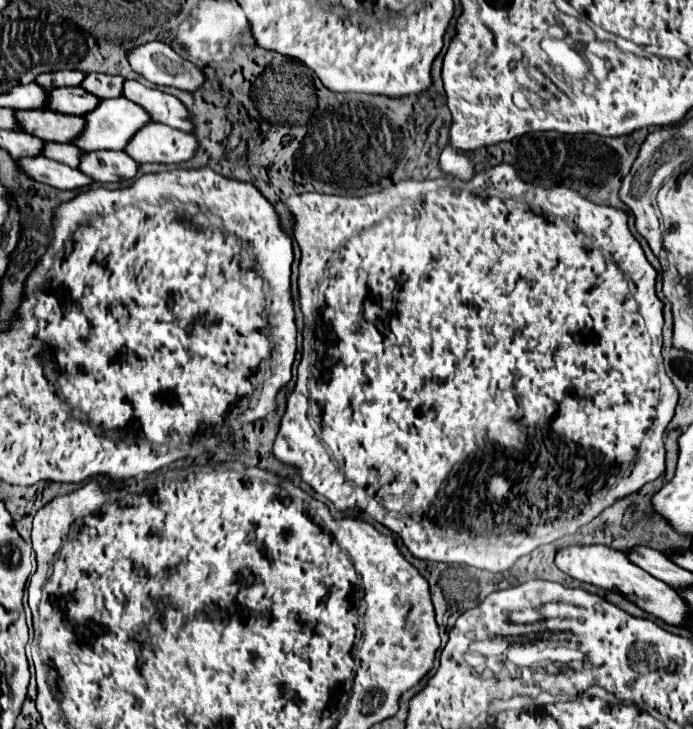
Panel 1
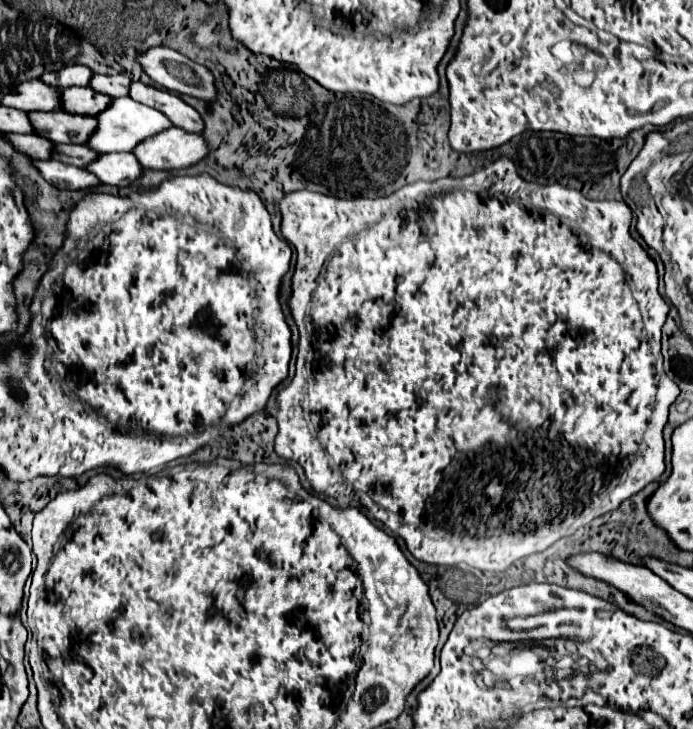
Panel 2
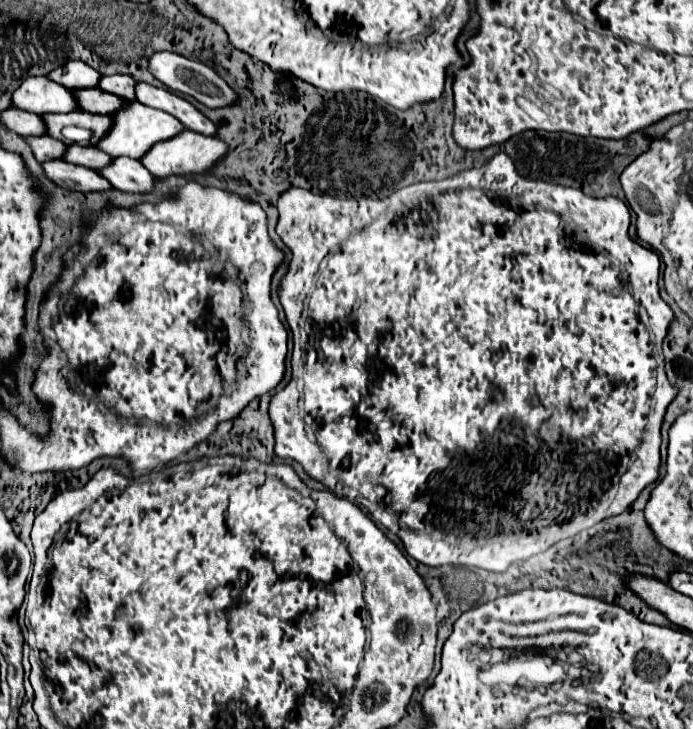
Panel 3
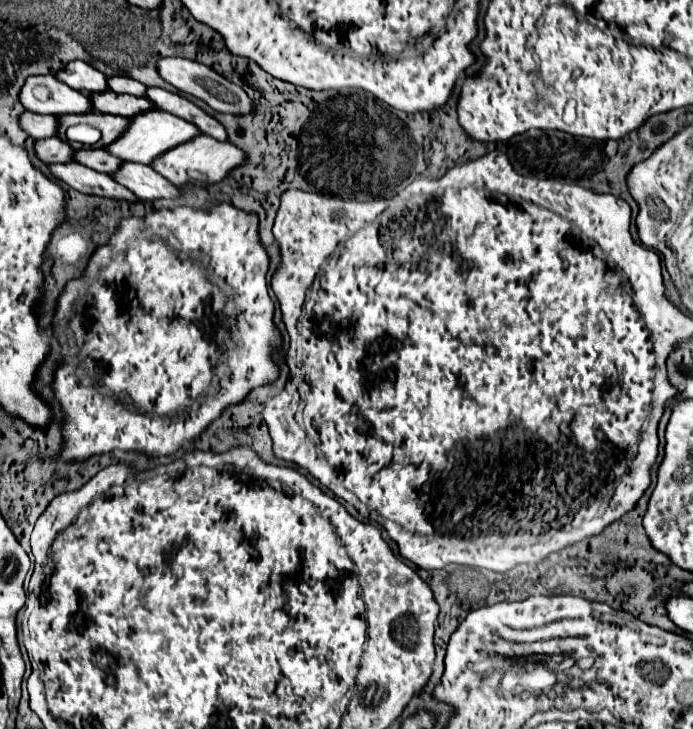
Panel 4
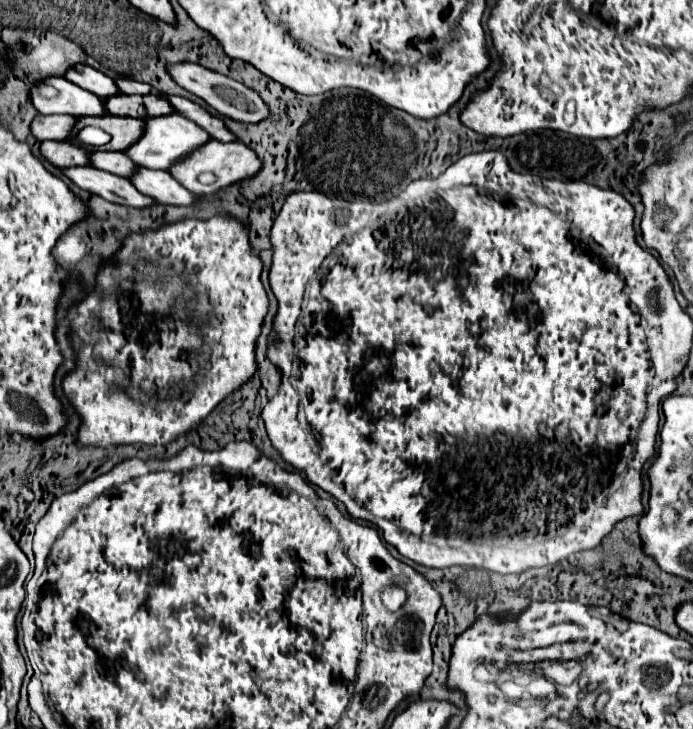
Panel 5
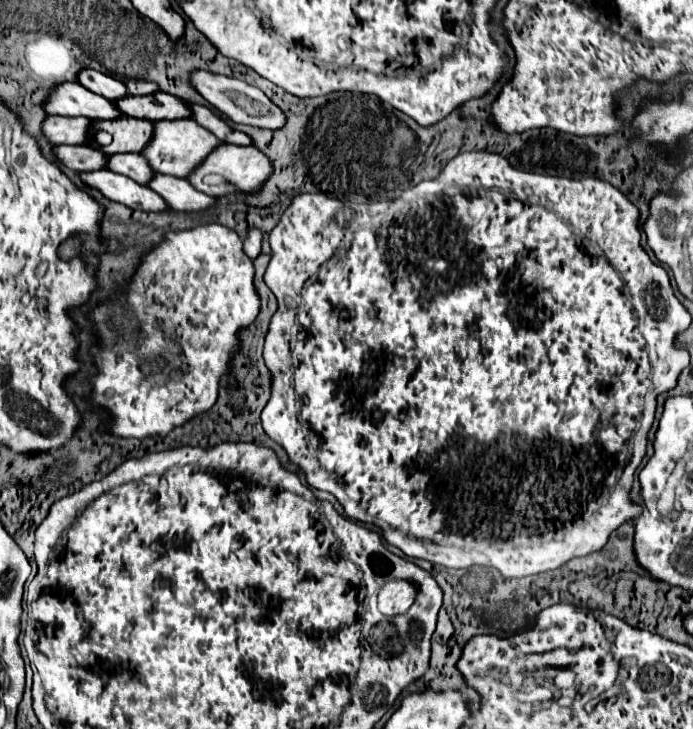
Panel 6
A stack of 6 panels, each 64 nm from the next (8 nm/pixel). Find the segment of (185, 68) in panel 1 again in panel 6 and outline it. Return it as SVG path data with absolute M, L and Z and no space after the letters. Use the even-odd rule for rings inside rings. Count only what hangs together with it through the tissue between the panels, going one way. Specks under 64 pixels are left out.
M198 70L198 72L192 72L192 84L212 106L216 106L220 112L224 112L236 124L248 124L248 126L256 126L256 128L268 128L268 130L280 130L286 124L286 114L260 88L256 88L244 80Z

